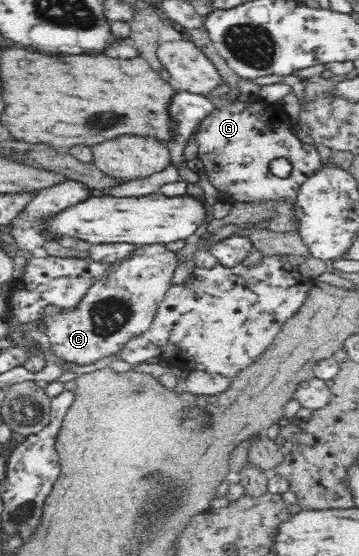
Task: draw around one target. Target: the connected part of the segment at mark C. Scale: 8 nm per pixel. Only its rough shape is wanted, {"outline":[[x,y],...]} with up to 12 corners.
{"outline":[[164,244],[111,264],[42,319],[58,359],[91,365],[149,329],[178,264]]}

